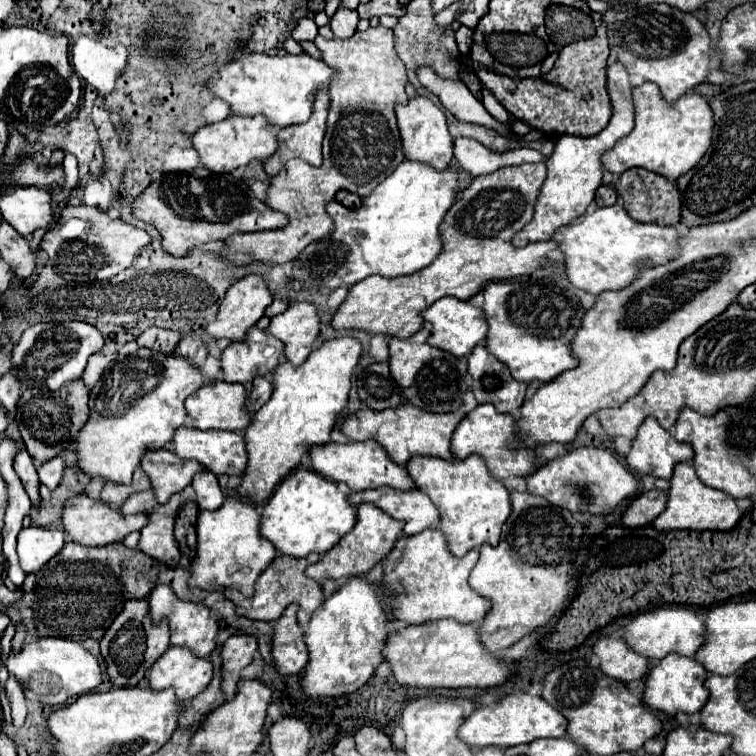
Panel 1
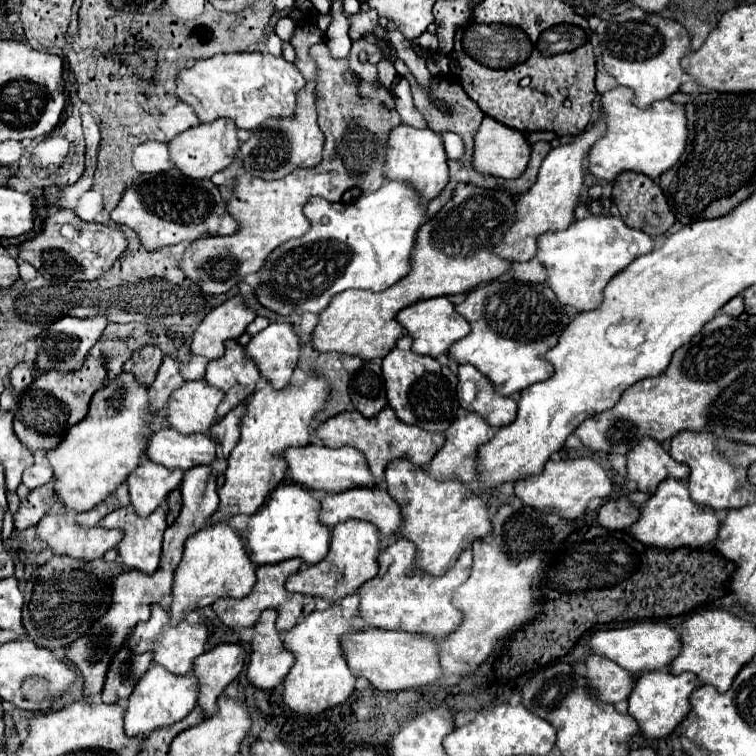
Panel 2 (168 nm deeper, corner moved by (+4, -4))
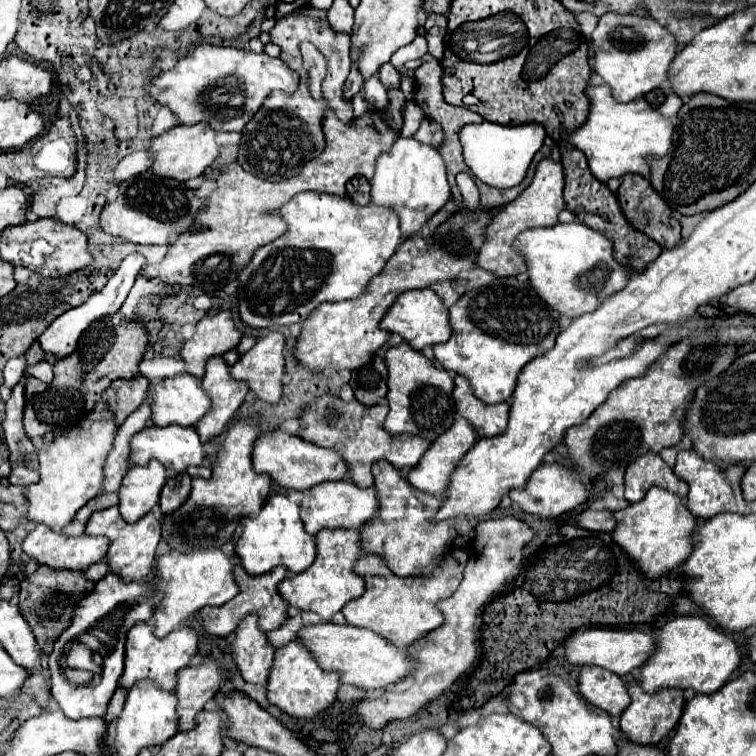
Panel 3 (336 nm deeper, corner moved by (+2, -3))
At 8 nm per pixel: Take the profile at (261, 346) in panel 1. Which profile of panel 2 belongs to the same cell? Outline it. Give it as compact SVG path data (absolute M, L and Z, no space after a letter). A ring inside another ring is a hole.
M227 341L225 355L207 365L205 381L209 385L225 391L225 397L219 405L219 417L231 411L231 407L245 401L247 395L255 391L259 379L259 369L251 357L247 357L245 347L237 341Z

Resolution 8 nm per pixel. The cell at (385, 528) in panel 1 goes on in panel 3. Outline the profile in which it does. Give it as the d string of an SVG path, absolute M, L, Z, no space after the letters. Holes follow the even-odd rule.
M321 530L317 536L317 560L301 574L287 576L279 584L279 594L289 606L297 610L309 610L319 614L323 620L331 620L349 600L359 598L365 592L365 582L353 574L353 564L359 558L359 532L357 530Z

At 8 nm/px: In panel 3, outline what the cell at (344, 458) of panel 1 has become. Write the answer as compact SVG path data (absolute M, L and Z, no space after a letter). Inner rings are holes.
M271 430L267 434L261 434L255 440L253 470L257 470L257 474L269 474L271 480L277 482L281 488L295 488L295 490L305 490L321 482L347 478L347 464L337 452L315 446L311 442L301 440L299 436L293 436L281 430Z

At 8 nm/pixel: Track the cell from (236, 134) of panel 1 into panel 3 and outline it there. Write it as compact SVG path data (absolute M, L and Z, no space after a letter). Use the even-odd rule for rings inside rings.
M193 124L193 126L175 126L161 136L153 138L149 144L149 150L155 152L151 170L161 178L173 178L179 182L187 182L191 178L197 178L213 164L213 160L219 156L219 148L215 142L215 130L209 128L209 124Z

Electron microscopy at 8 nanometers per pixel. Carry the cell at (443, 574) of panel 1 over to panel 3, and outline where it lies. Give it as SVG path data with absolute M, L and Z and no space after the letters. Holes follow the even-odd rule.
M373 554L359 556L357 564L353 566L353 572L365 580L365 594L345 604L341 612L349 626L373 630L381 638L393 642L393 646L407 648L417 638L429 634L431 630L443 624L443 614L437 608L437 602L449 598L457 590L463 578L465 564L467 564L467 554L463 562L445 556L445 562L437 568L437 572L433 572L433 576L397 578L395 574L391 574L391 570L385 566L385 562L379 556Z

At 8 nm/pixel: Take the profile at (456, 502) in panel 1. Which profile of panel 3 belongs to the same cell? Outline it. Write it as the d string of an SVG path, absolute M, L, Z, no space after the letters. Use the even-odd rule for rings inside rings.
M385 460L373 464L373 488L377 488L377 500L381 500L381 516L369 520L361 534L361 550L371 552L387 560L389 570L395 576L423 576L431 574L433 568L441 562L445 546L455 538L455 520L443 520L431 524L429 518L441 506L441 498L415 490L397 468Z

